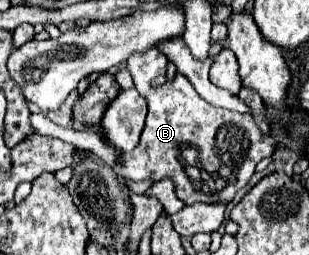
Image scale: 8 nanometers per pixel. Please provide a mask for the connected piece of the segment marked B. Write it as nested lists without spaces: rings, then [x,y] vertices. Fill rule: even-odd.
[[[157,48],[147,54],[133,54],[127,60],[135,88],[147,100],[149,114],[137,150],[125,152],[123,168],[115,170],[131,180],[151,178],[157,182],[171,176],[177,196],[185,204],[231,202],[237,190],[253,176],[257,162],[275,152],[277,140],[273,136],[261,136],[251,114],[209,106],[209,102],[205,102],[197,90],[193,90],[193,84],[179,72],[171,80],[165,78],[161,86],[153,86],[153,78],[165,76],[165,66],[167,58]]]

